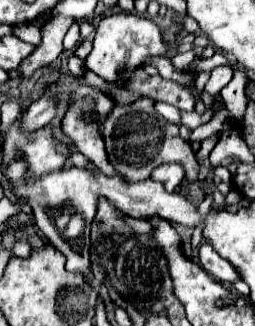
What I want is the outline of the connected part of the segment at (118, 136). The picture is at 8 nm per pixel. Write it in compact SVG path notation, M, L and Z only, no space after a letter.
M138 98L130 104L114 104L114 108L108 112L108 118L102 122L100 132L106 142L110 164L120 176L124 176L130 182L148 178L156 166L166 162L180 162L186 170L186 178L190 182L198 180L200 166L196 164L192 146L180 136L176 124L164 120L162 116L158 118L152 98Z

